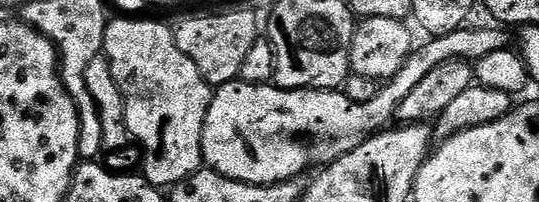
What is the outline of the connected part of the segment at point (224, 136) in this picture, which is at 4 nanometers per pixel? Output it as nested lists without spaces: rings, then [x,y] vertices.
[[[498,26],[483,27],[480,31],[460,29],[448,35],[436,35],[428,38],[424,47],[416,46],[410,57],[401,65],[401,69],[393,78],[386,80],[378,88],[376,96],[365,104],[351,101],[342,90],[315,91],[312,87],[302,87],[296,91],[286,91],[278,85],[266,83],[244,83],[236,81],[227,83],[224,87],[214,88],[211,104],[205,117],[203,130],[203,163],[210,170],[221,173],[230,179],[253,185],[273,185],[284,183],[290,179],[300,178],[306,167],[318,168],[326,165],[333,159],[340,159],[345,153],[357,149],[372,135],[379,134],[395,119],[395,110],[413,93],[414,87],[422,81],[437,65],[454,63],[456,61],[478,61],[487,54],[509,47],[507,35]]]

